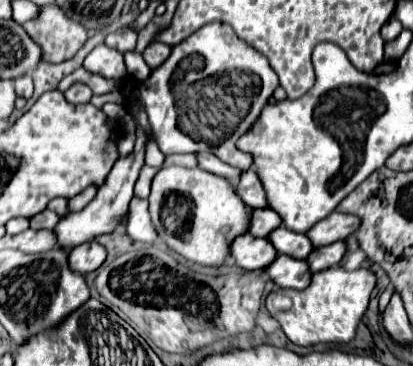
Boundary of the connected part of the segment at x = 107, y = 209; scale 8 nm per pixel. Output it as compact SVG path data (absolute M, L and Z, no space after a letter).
M136 129L136 147L130 155L120 157L112 171L108 173L108 181L104 181L104 185L98 189L98 195L78 213L70 213L68 217L60 219L60 223L54 227L58 233L58 243L66 249L72 249L74 245L86 243L98 235L104 233L112 233L118 227L118 221L122 215L128 213L128 205L134 197L134 183L144 167L144 141L148 141L148 133L144 129Z

